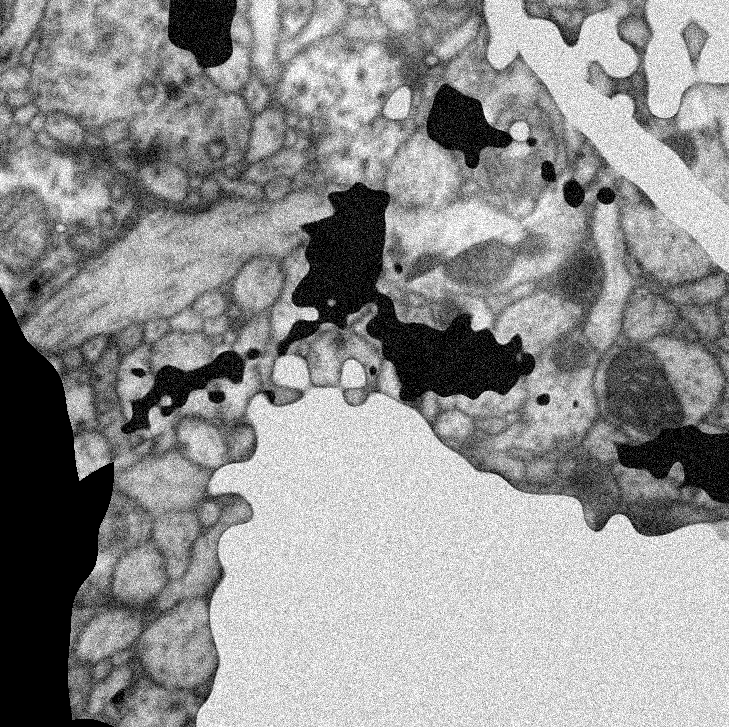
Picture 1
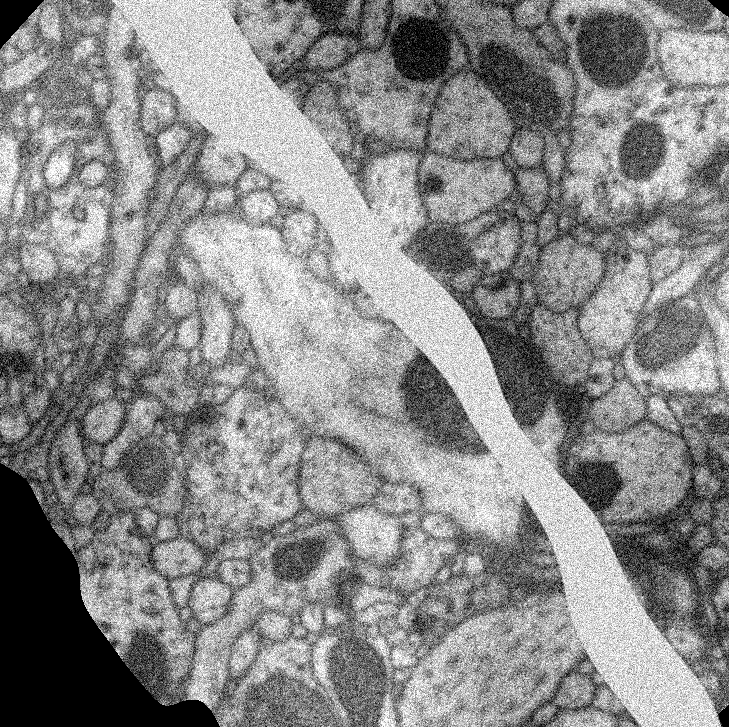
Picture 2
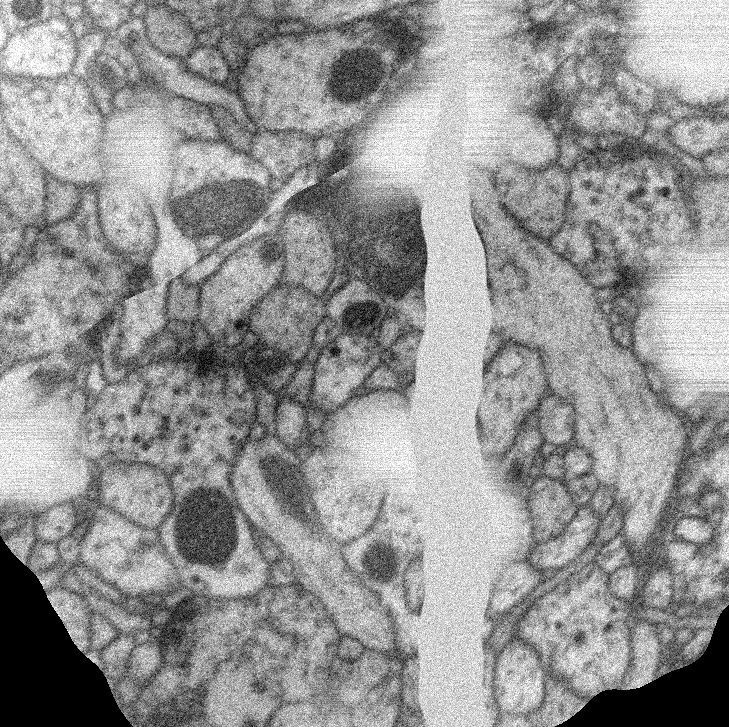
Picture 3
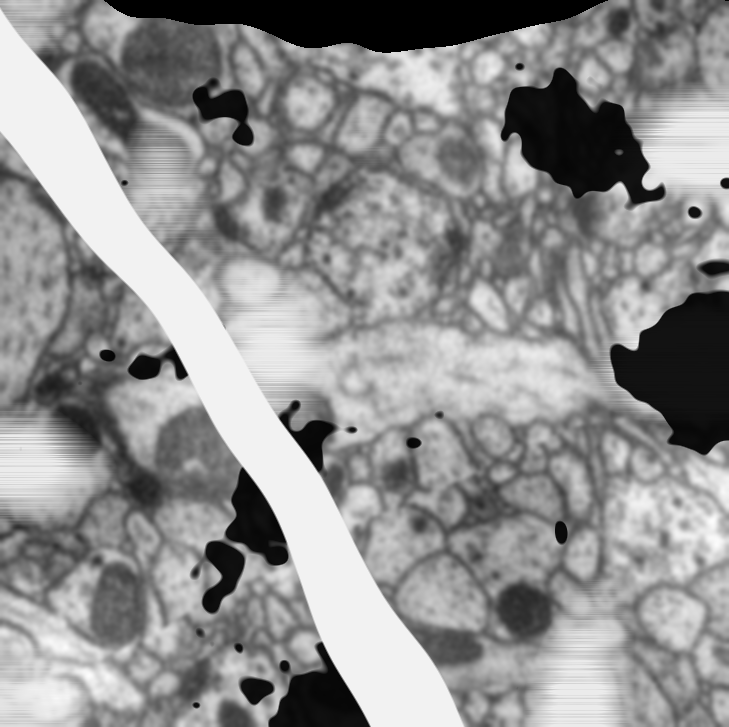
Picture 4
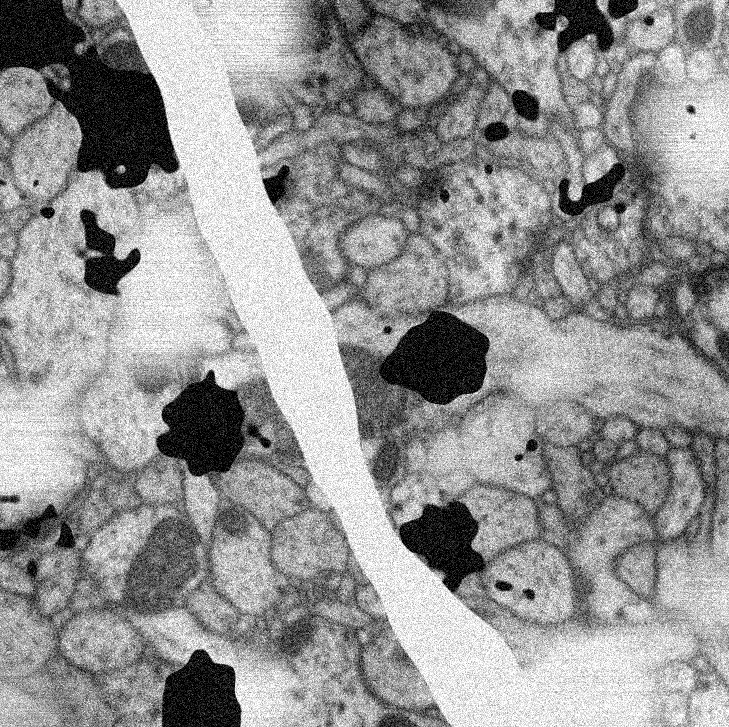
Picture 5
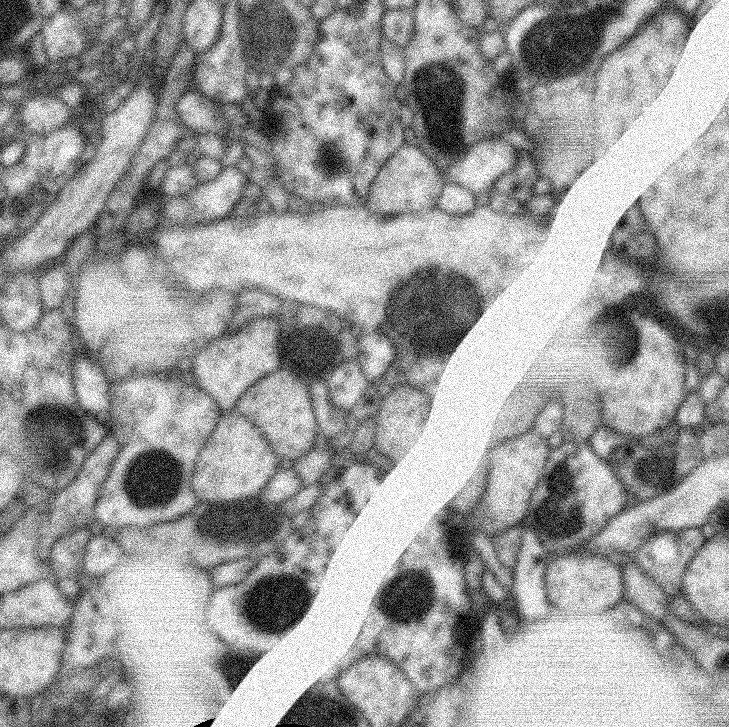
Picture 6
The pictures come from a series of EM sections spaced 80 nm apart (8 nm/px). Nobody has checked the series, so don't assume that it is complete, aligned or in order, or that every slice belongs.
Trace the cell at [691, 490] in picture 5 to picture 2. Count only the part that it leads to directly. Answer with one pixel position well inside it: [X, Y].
[219, 163]

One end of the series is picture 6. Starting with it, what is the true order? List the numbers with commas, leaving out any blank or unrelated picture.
6, 2, 4, 3, 5, 1

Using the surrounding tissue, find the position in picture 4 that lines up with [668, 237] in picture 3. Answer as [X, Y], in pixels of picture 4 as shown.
[430, 217]

